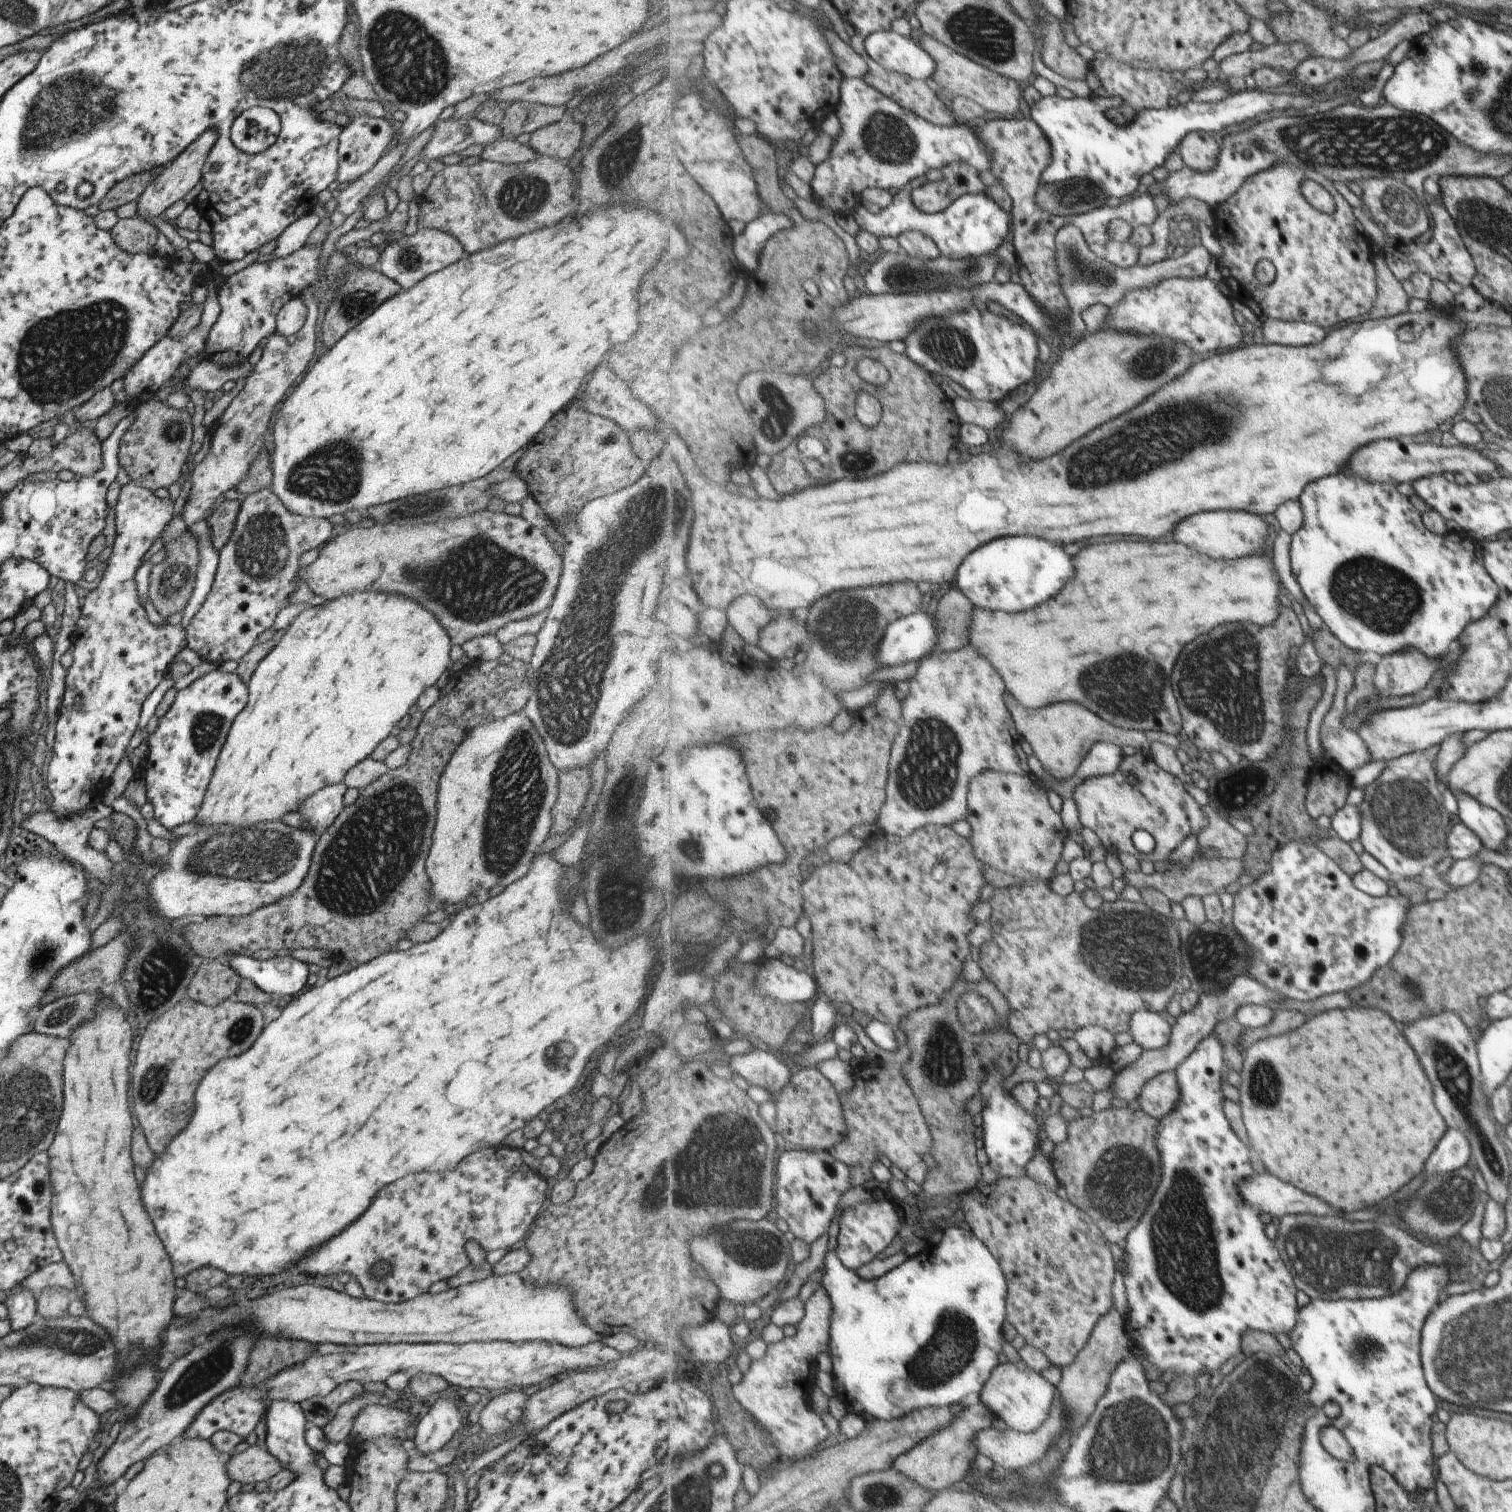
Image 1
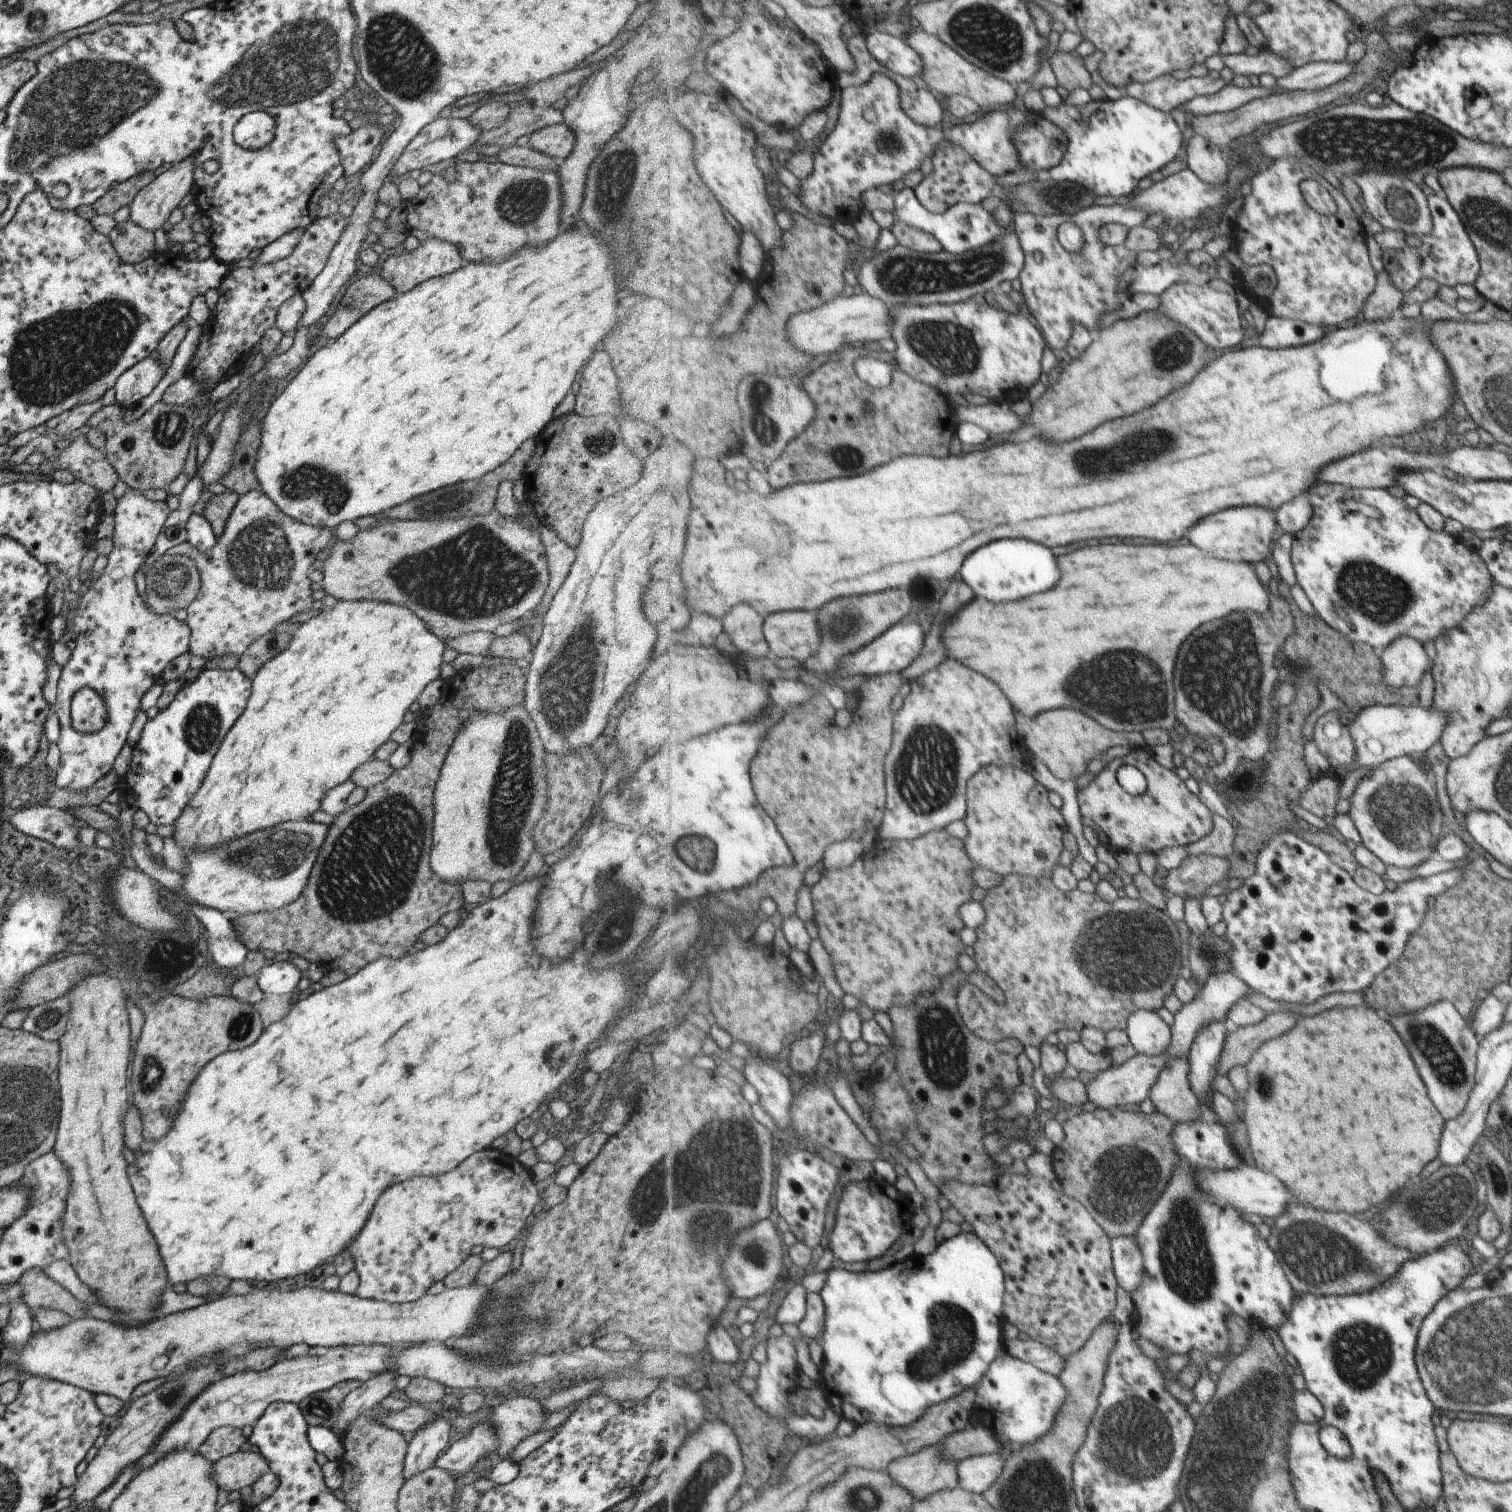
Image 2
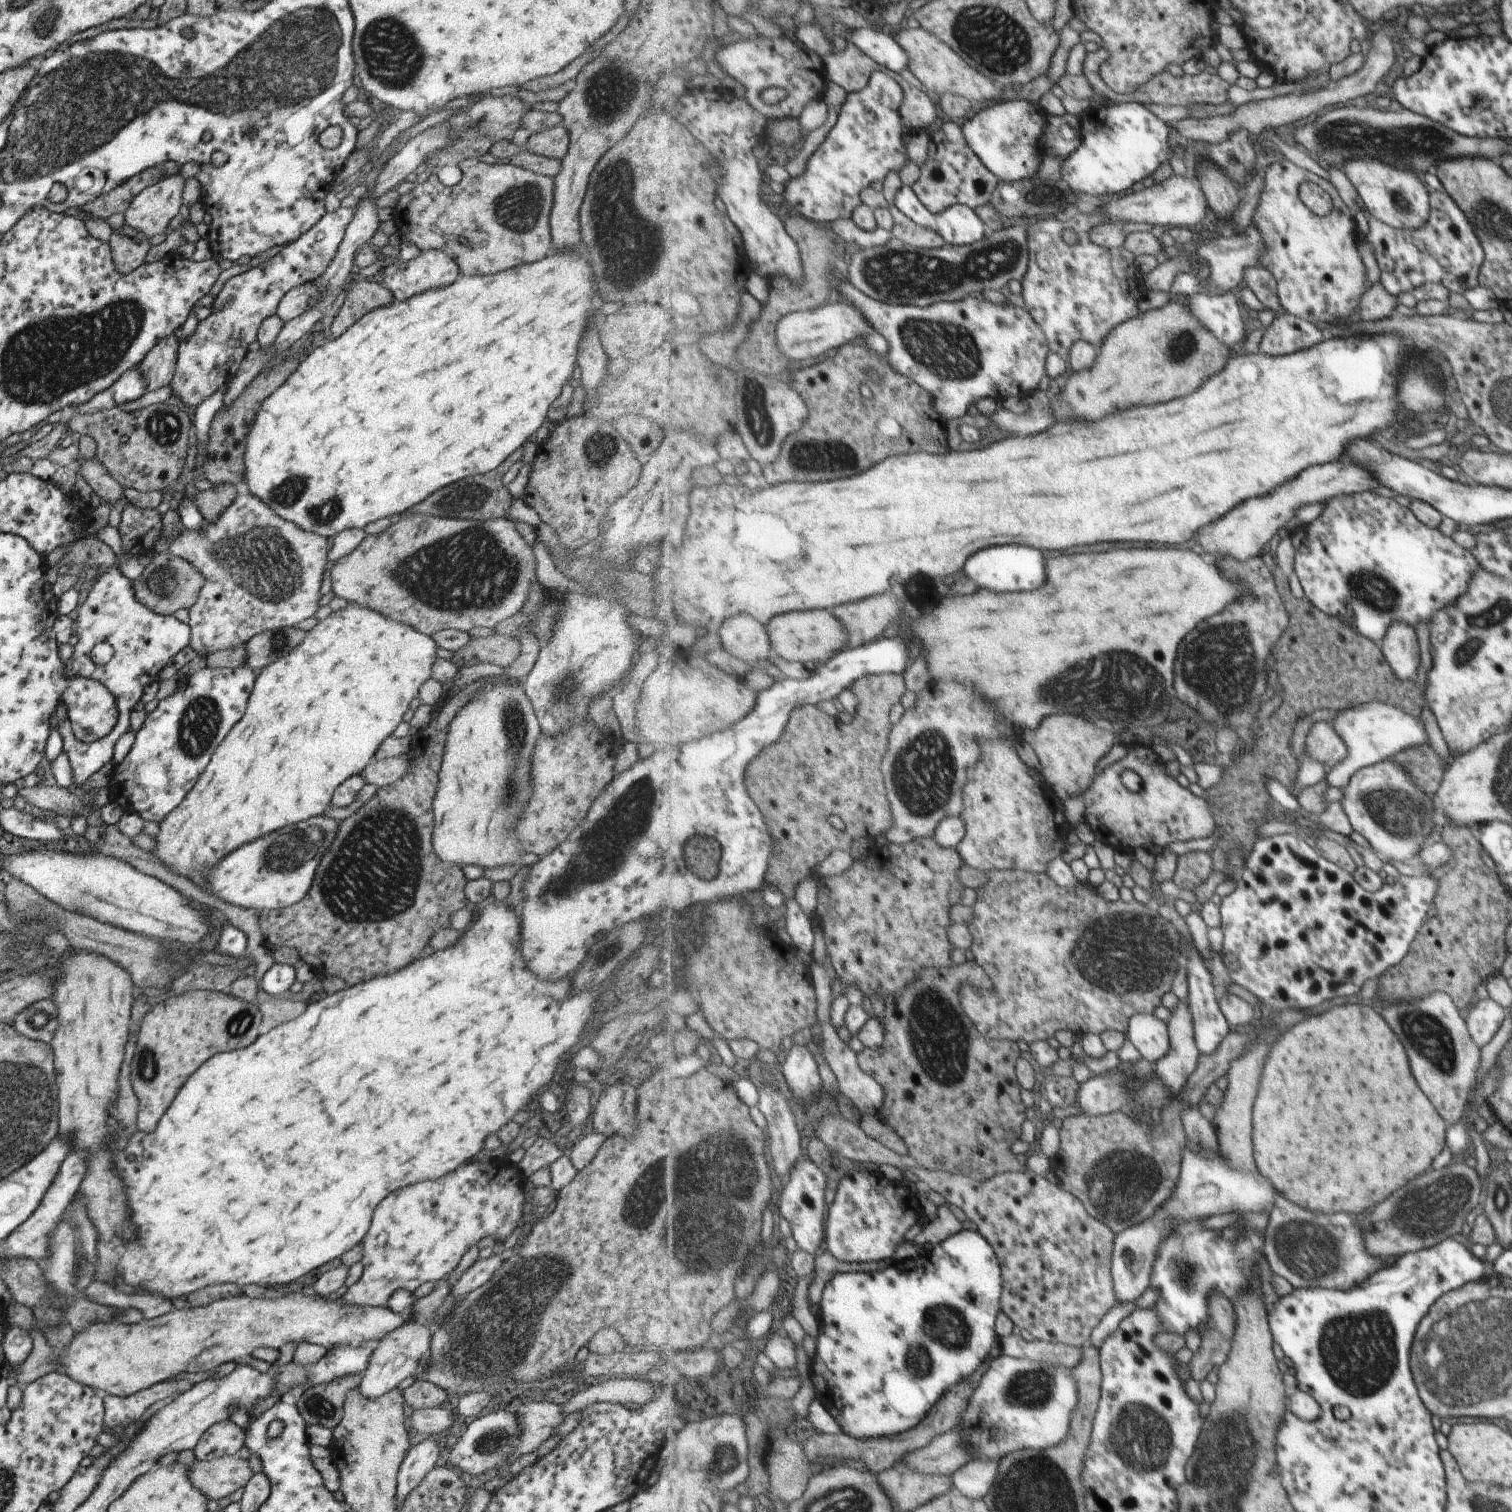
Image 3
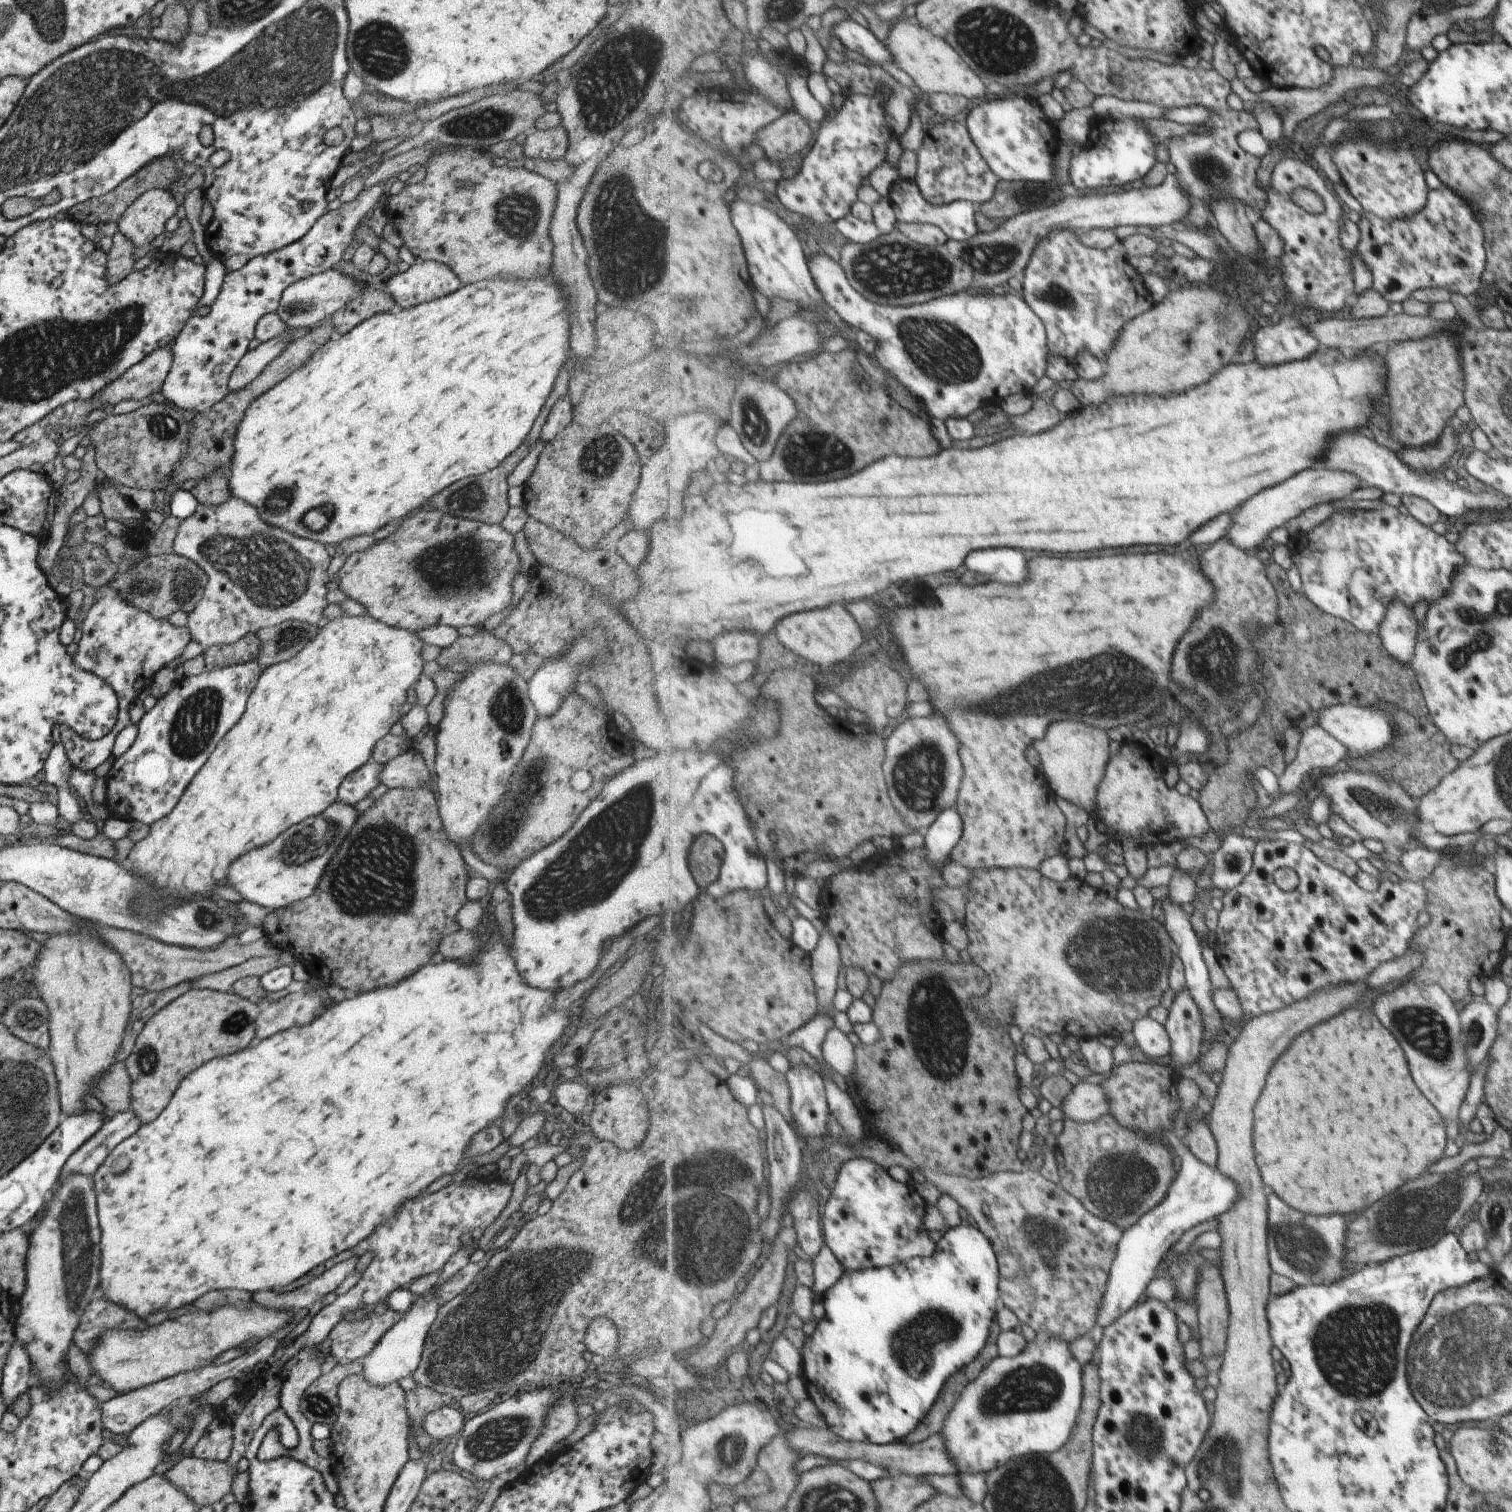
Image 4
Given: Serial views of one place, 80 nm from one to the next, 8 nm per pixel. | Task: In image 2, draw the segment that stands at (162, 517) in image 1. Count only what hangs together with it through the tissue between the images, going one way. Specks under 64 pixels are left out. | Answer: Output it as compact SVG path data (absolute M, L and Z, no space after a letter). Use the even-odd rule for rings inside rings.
M130 489L117 501L115 511L115 530L113 549L107 556L108 563L100 575L97 575L89 585L89 590L79 600L76 615L73 619L71 637L75 647L72 649L69 661L62 666L61 677L57 686L57 697L54 700L53 711L58 717L60 736L57 742L61 754L59 770L56 774L56 784L59 788L68 790L84 790L102 778L113 768L114 761L121 748L126 744L128 731L140 708L140 700L150 687L160 682L162 671L170 661L189 650L191 630L188 623L179 621L174 615L159 615L145 606L145 602L136 591L134 573L138 570L160 534L160 528L171 513L165 501L151 502L142 496L142 491ZM82 687L95 690L105 702L107 708L107 723L102 730L84 734L78 732L72 723L71 700L73 694Z

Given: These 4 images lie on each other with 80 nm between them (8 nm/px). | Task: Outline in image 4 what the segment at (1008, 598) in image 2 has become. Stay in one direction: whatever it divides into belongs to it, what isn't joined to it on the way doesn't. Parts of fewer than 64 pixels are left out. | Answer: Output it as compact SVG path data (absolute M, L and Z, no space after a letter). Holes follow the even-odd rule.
M998 548L998 550L978 550L970 554L968 568L990 576L992 580L1000 580L1006 584L1020 584L1030 576L1028 558L1022 550Z

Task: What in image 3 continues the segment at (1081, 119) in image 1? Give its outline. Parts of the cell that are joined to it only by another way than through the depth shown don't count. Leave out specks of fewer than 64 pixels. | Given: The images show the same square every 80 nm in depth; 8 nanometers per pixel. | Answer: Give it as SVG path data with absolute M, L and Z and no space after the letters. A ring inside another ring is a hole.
M1144 103L1114 104L1101 110L1088 109L1082 113L1083 143L1062 166L1062 176L1075 191L1094 196L1122 194L1134 184L1154 174L1162 162L1172 158L1169 123L1154 114Z

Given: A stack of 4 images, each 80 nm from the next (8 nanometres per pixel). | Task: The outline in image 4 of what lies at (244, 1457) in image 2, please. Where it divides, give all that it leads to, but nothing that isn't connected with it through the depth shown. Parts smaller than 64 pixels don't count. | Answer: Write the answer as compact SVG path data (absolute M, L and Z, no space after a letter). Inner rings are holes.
M192 1456L181 1458L163 1476L201 1509L228 1494L237 1474L237 1467L230 1469L225 1462Z

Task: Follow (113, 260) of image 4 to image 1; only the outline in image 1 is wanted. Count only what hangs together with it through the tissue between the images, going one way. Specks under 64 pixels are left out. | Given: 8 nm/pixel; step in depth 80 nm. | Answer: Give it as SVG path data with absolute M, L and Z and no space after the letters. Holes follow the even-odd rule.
M138 216L119 219L112 230L114 242L128 254L146 254L154 252L159 230Z

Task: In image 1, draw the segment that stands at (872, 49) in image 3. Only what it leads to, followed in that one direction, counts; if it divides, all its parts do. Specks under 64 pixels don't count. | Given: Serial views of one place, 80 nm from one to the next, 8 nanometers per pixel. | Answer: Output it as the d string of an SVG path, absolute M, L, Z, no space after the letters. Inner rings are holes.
M878 31L868 37L867 49L882 68L918 80L933 78L937 69L934 57L916 40L894 31Z

